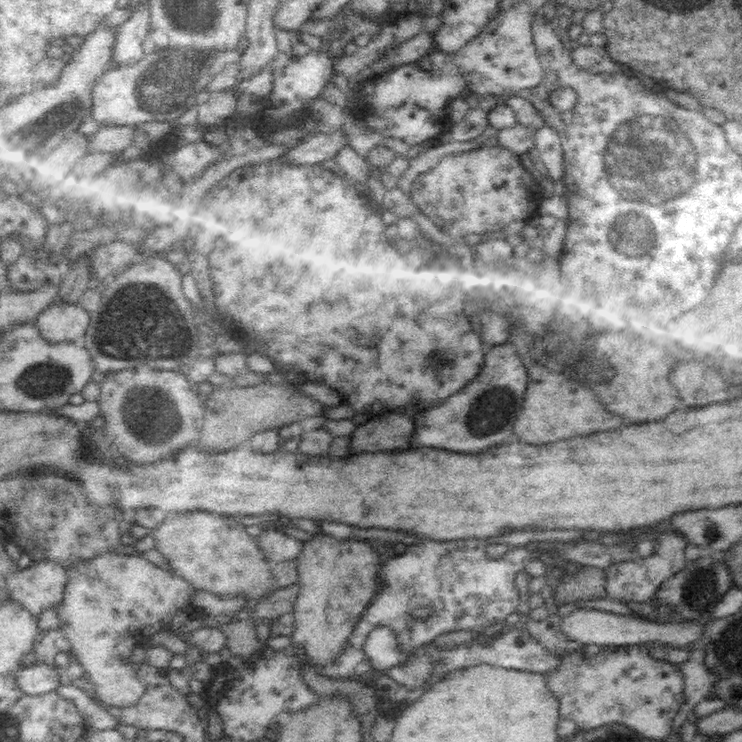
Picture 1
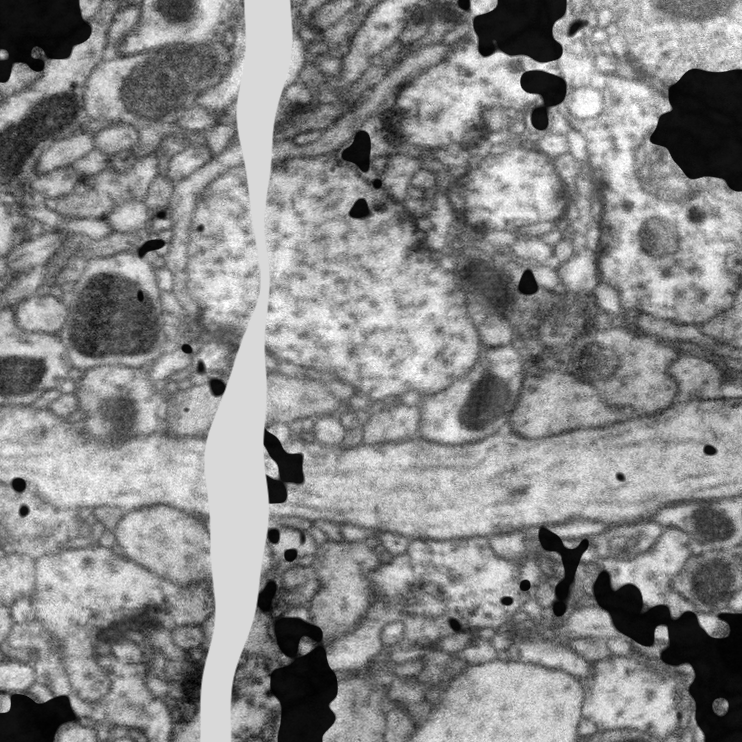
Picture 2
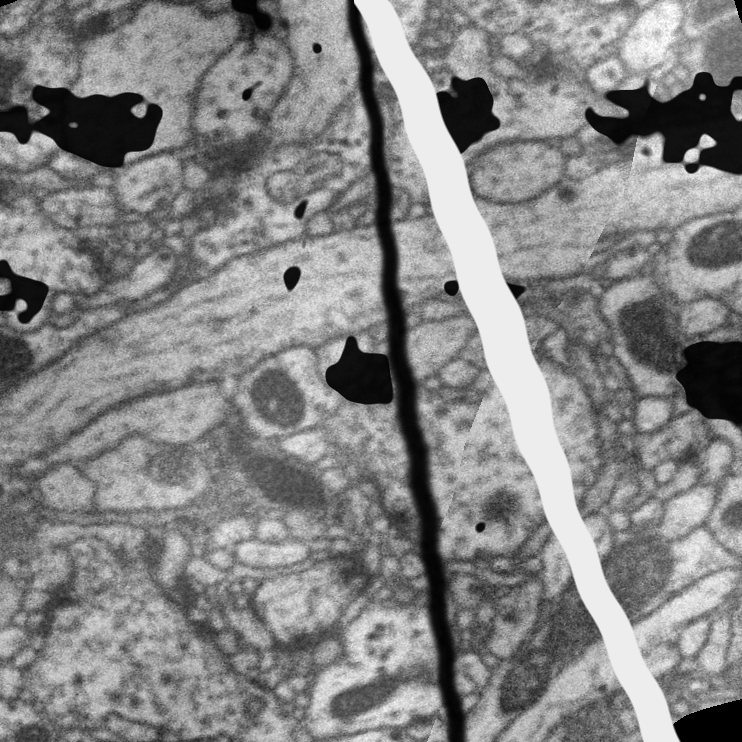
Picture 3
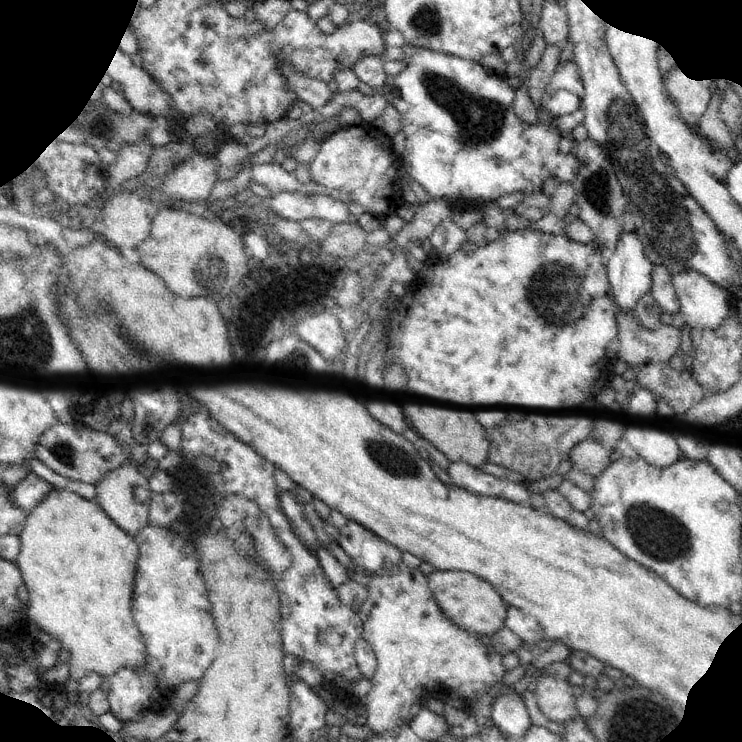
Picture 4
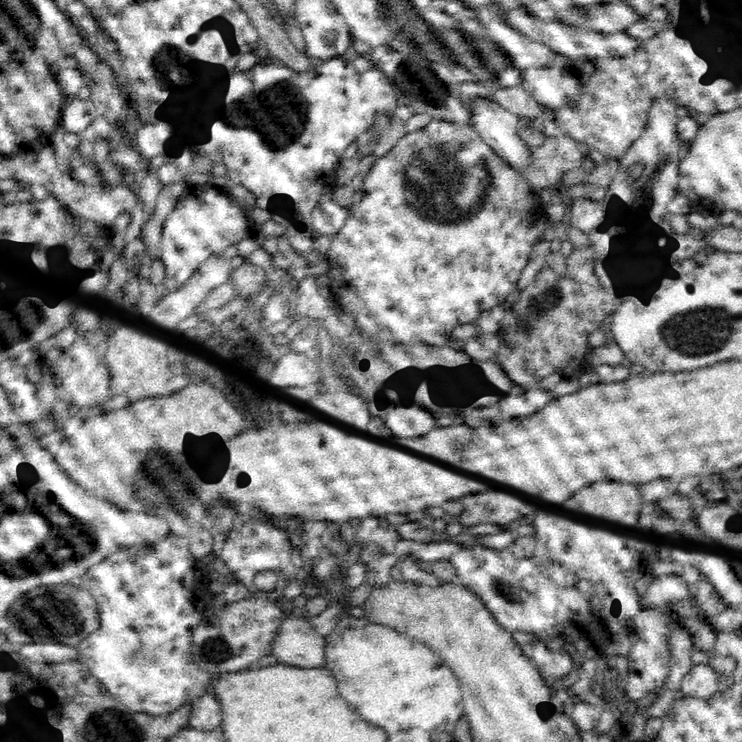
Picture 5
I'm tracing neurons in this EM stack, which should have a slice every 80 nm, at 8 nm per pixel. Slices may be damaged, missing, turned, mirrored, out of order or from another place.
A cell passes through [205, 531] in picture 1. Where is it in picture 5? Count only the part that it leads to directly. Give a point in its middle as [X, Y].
[611, 509]

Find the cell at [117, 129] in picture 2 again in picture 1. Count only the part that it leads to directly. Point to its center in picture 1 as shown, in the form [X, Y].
[107, 139]

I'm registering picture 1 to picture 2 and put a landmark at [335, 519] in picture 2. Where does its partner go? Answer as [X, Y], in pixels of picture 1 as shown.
[322, 521]

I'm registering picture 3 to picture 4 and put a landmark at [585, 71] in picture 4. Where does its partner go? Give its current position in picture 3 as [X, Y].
[475, 719]

